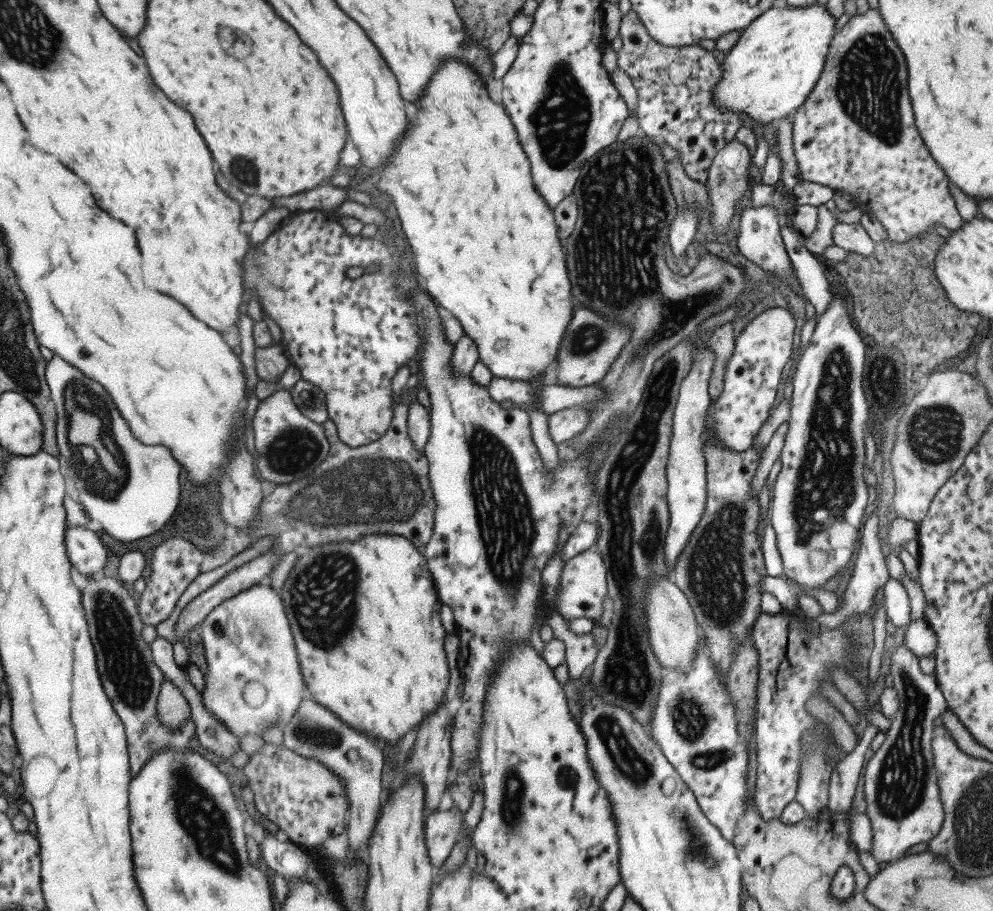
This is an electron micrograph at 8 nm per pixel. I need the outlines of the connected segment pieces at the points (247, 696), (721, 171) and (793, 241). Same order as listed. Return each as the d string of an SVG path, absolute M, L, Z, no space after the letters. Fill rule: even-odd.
M268 583L252 584L215 605L199 625L200 641L207 663L205 684L200 692L202 705L237 738L244 734L260 737L260 733L274 722L282 728L290 720L295 709L298 709L305 688L299 676L299 664L295 658L293 638L285 618L285 609L277 593Z
M737 140L725 143L715 154L708 168L708 177L704 183L706 190L709 191L711 200L711 222L717 234L725 232L731 216L735 214L737 208L741 208L741 202L745 198L744 192L747 192L750 184L750 176L747 175L749 168L749 150L745 145Z
M779 212L779 230L782 243L789 257L795 276L802 286L805 298L812 304L815 310L815 318L818 319L825 313L831 303L832 295L828 290L828 283L817 260L804 247L804 237L797 236L792 228L785 225L782 212Z

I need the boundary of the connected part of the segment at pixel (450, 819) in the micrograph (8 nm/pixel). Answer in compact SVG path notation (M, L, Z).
M453 805L448 810L432 810L424 817L424 843L433 868L449 856L462 828L462 812Z

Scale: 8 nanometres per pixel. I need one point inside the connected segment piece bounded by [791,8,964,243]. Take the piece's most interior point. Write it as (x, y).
(855, 132)

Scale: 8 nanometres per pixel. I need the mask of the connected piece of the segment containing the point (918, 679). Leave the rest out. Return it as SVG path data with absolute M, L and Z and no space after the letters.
M903 642L891 652L888 674L898 696L898 709L889 720L881 746L863 766L865 814L871 827L870 854L877 863L892 862L911 846L930 841L944 817L930 742L934 727L931 722L947 706L935 678L923 673L917 662Z

